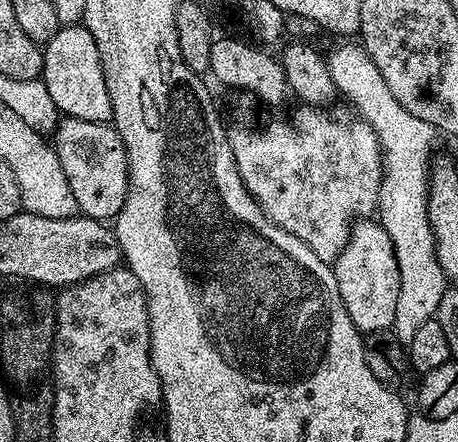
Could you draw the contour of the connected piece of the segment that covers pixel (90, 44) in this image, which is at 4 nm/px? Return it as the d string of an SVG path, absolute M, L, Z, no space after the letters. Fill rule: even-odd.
M62 25L55 37L44 44L41 79L62 116L79 121L109 123L113 117L111 97L107 93L107 81L103 77L103 65L99 61L99 49L95 37L84 25Z

